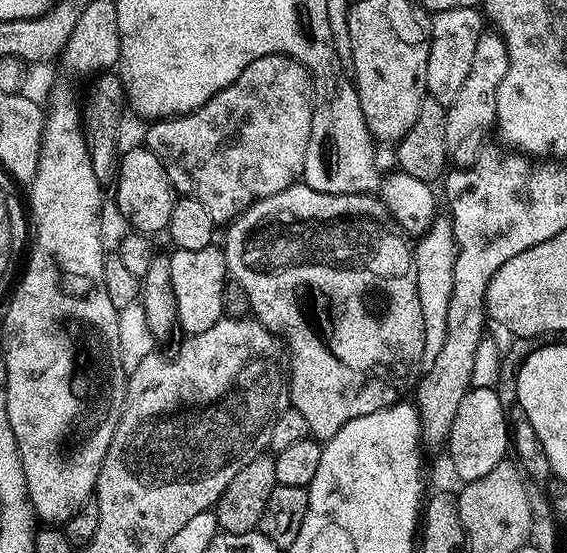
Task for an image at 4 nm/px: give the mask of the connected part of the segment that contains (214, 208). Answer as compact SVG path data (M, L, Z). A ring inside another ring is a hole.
M267 55L266 57L258 57L258 61L254 61L250 65L246 65L246 69L242 69L242 73L236 80L226 89L222 89L210 101L206 101L206 105L202 105L196 111L192 111L188 115L178 115L171 119L157 119L147 124L148 132L142 139L143 146L148 148L150 153L154 153L154 157L158 157L158 161L162 161L162 169L166 169L166 177L170 177L172 189L177 196L196 199L206 208L206 213L210 213L212 222L217 225L227 225L236 218L237 215L246 210L252 203L256 203L259 199L270 197L274 193L282 193L282 189L291 187L304 174L304 162L306 161L306 145L310 141L310 121L312 120L312 100L314 98L314 83L310 78L308 70L296 63L287 55Z

